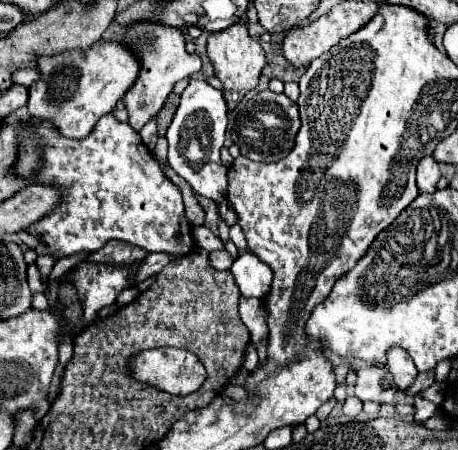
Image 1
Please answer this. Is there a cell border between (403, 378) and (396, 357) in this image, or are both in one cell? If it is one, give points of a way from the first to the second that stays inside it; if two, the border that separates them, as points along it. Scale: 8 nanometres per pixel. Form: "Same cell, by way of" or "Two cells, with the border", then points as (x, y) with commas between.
Same cell, by way of (399, 368)

